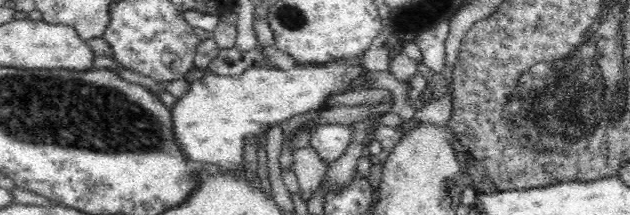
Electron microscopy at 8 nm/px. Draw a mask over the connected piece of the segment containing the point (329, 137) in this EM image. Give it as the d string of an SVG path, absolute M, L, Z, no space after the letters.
M352 123L317 126L311 130L309 146L313 146L328 165L345 153L351 143L353 129Z

